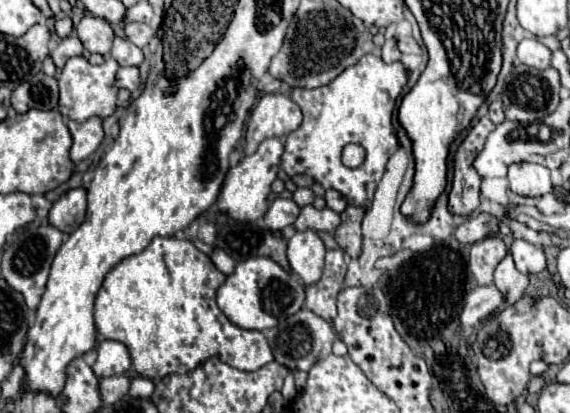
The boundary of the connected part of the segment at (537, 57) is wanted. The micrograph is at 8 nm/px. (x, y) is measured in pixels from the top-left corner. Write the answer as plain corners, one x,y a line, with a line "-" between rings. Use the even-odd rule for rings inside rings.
520,41
518,45
518,59
534,69
548,69
550,67
550,55
552,51
536,41

